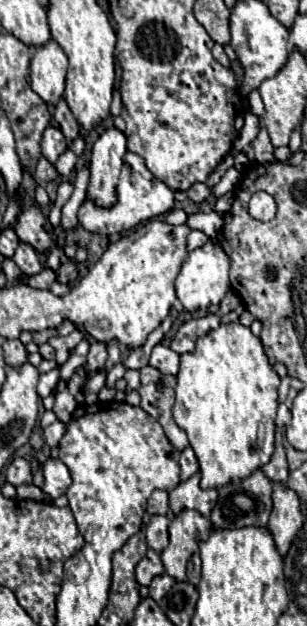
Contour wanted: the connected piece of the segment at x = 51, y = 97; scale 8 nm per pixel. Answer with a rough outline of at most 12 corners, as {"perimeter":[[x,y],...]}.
{"perimeter":[[58,43],[38,47],[32,91],[56,107],[64,97],[68,59]]}

